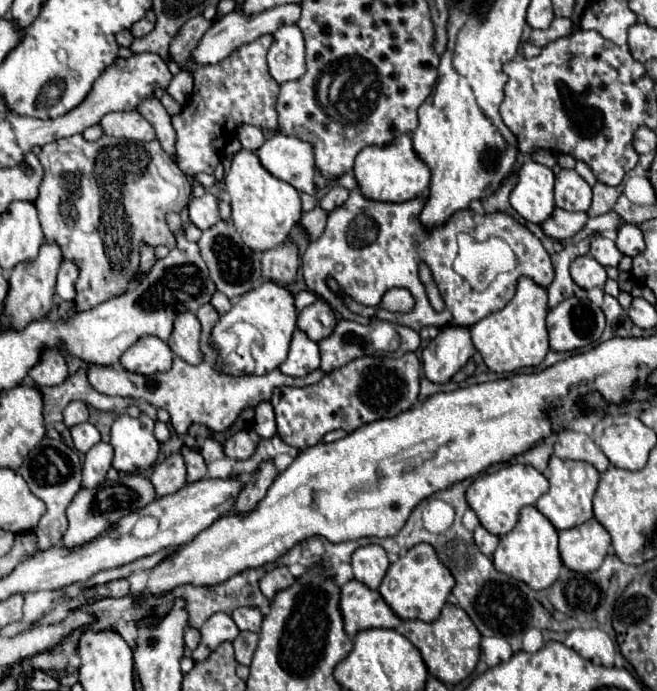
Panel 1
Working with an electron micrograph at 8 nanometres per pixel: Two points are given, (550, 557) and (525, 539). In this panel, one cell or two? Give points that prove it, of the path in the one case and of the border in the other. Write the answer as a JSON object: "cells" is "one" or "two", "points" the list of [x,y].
{"cells":"one","points":[[531,551]]}

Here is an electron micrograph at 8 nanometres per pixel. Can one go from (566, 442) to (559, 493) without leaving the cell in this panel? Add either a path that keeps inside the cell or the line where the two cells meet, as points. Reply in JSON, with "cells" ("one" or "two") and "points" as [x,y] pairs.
{"cells":"two","points":[[554,455],[560,457],[560,459],[591,463],[601,474]]}

